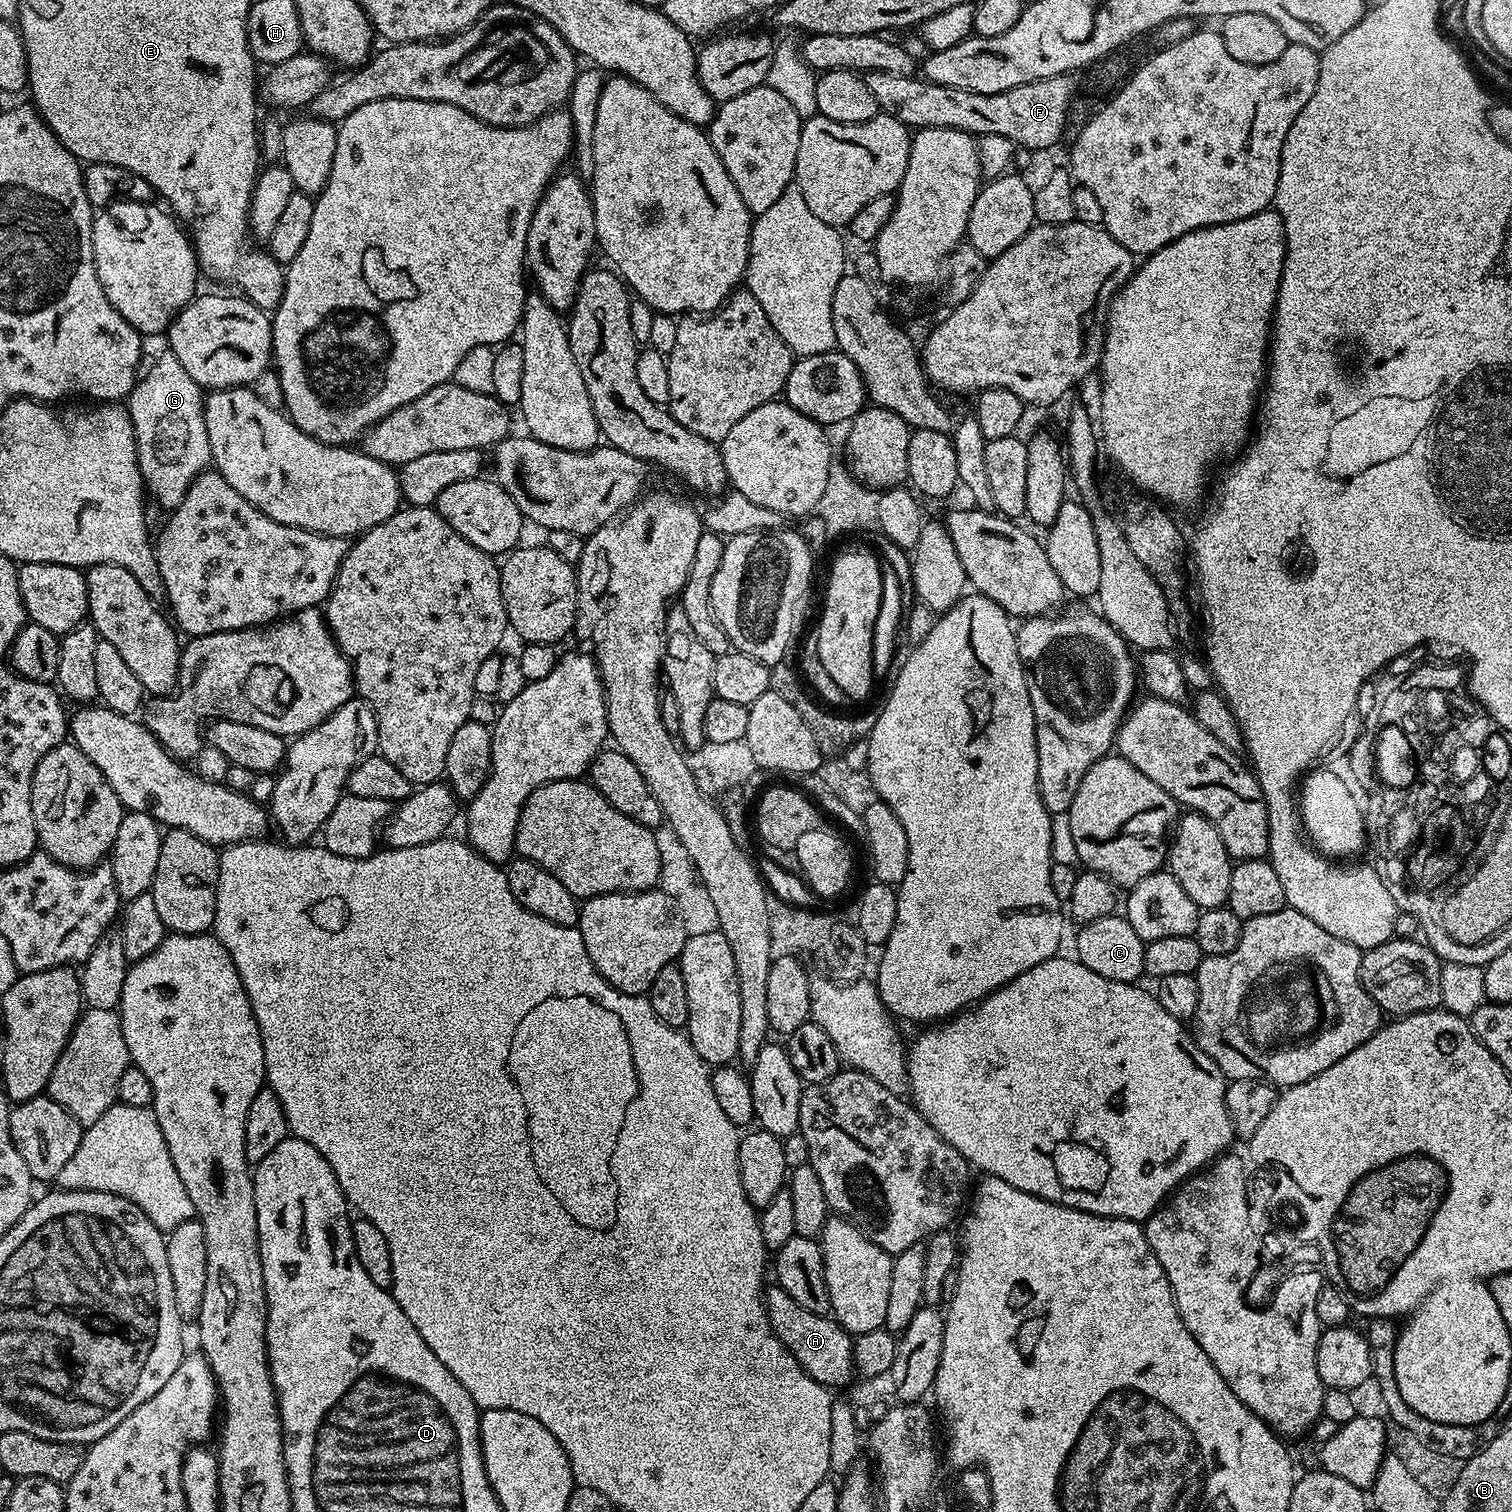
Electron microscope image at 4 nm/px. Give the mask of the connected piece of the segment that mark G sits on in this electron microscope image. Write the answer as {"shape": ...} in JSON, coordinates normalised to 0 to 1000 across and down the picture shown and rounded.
{"shape":[[[108,231],[108,233],[104,235],[101,245],[91,252],[83,266],[89,283],[90,300],[92,302],[92,310],[96,323],[99,329],[101,329],[110,339],[113,339],[120,333],[128,316],[140,308],[134,263],[132,255],[123,247],[117,235],[112,231]]]}

